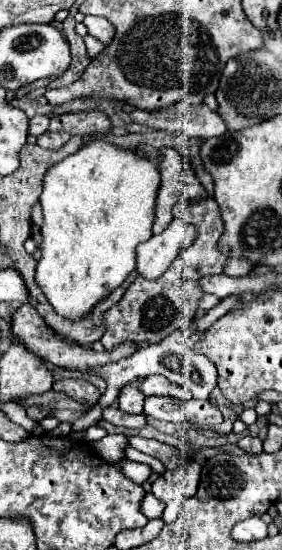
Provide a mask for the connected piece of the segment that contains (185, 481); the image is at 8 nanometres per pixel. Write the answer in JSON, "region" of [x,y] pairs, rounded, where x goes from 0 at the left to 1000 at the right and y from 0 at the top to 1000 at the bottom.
{"region":[[[660,829],[660,840],[645,851],[631,851],[624,858],[589,855],[582,865],[539,880],[539,898],[589,916],[582,935],[574,935],[582,953],[617,949],[631,942],[645,916],[674,902],[688,902],[702,887],[702,873],[709,873],[709,851],[716,847],[702,840]]]}

